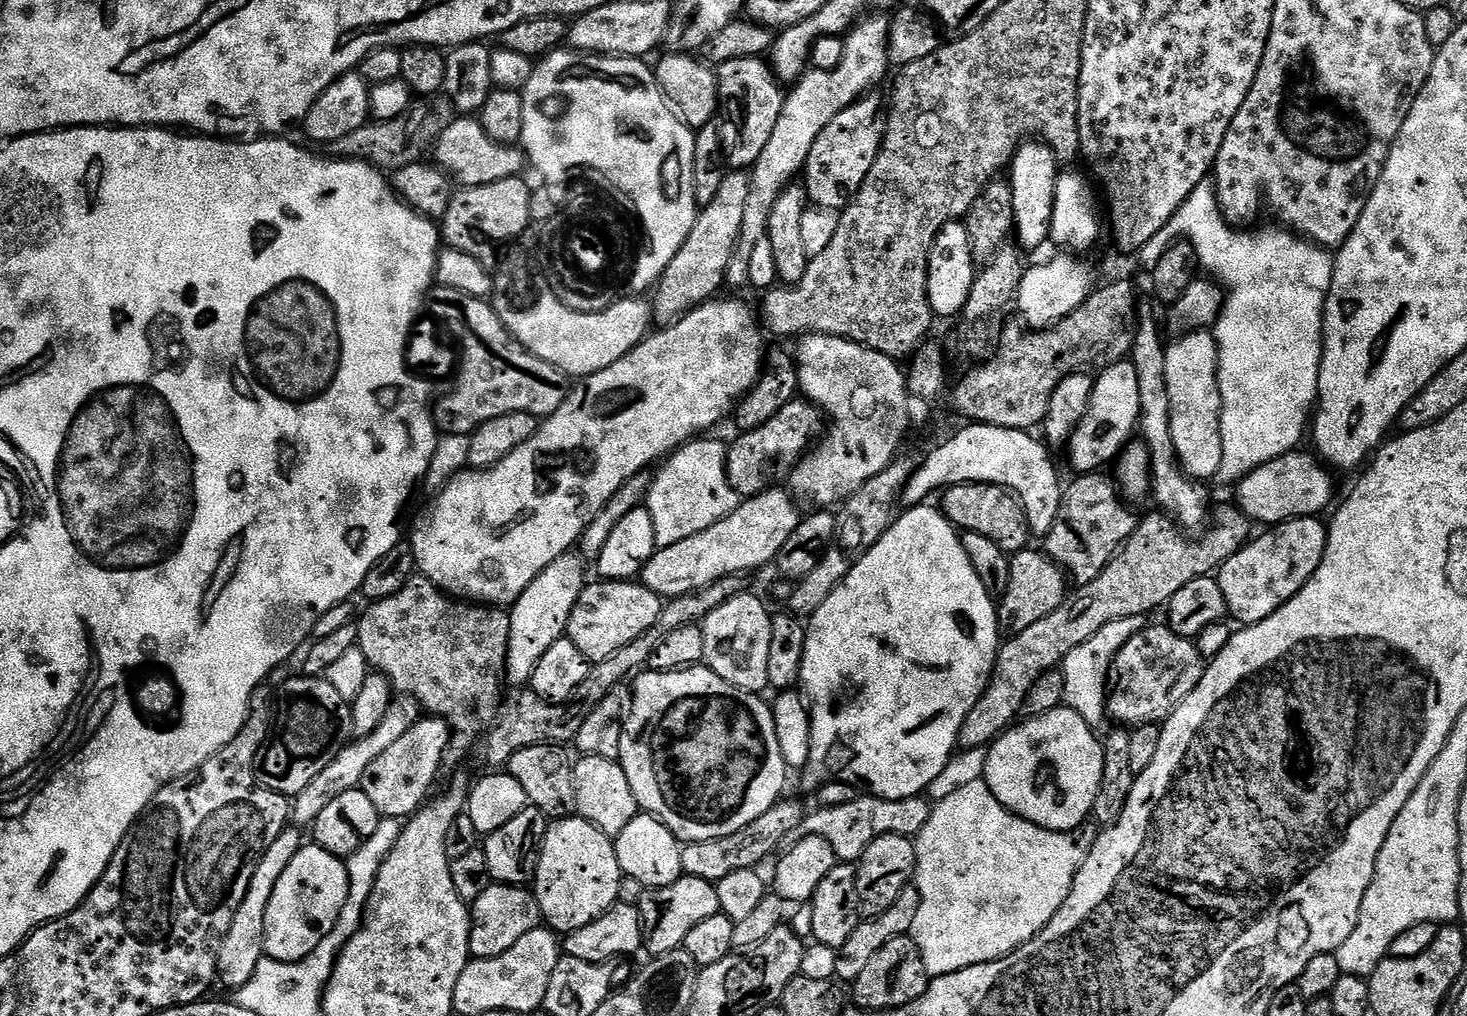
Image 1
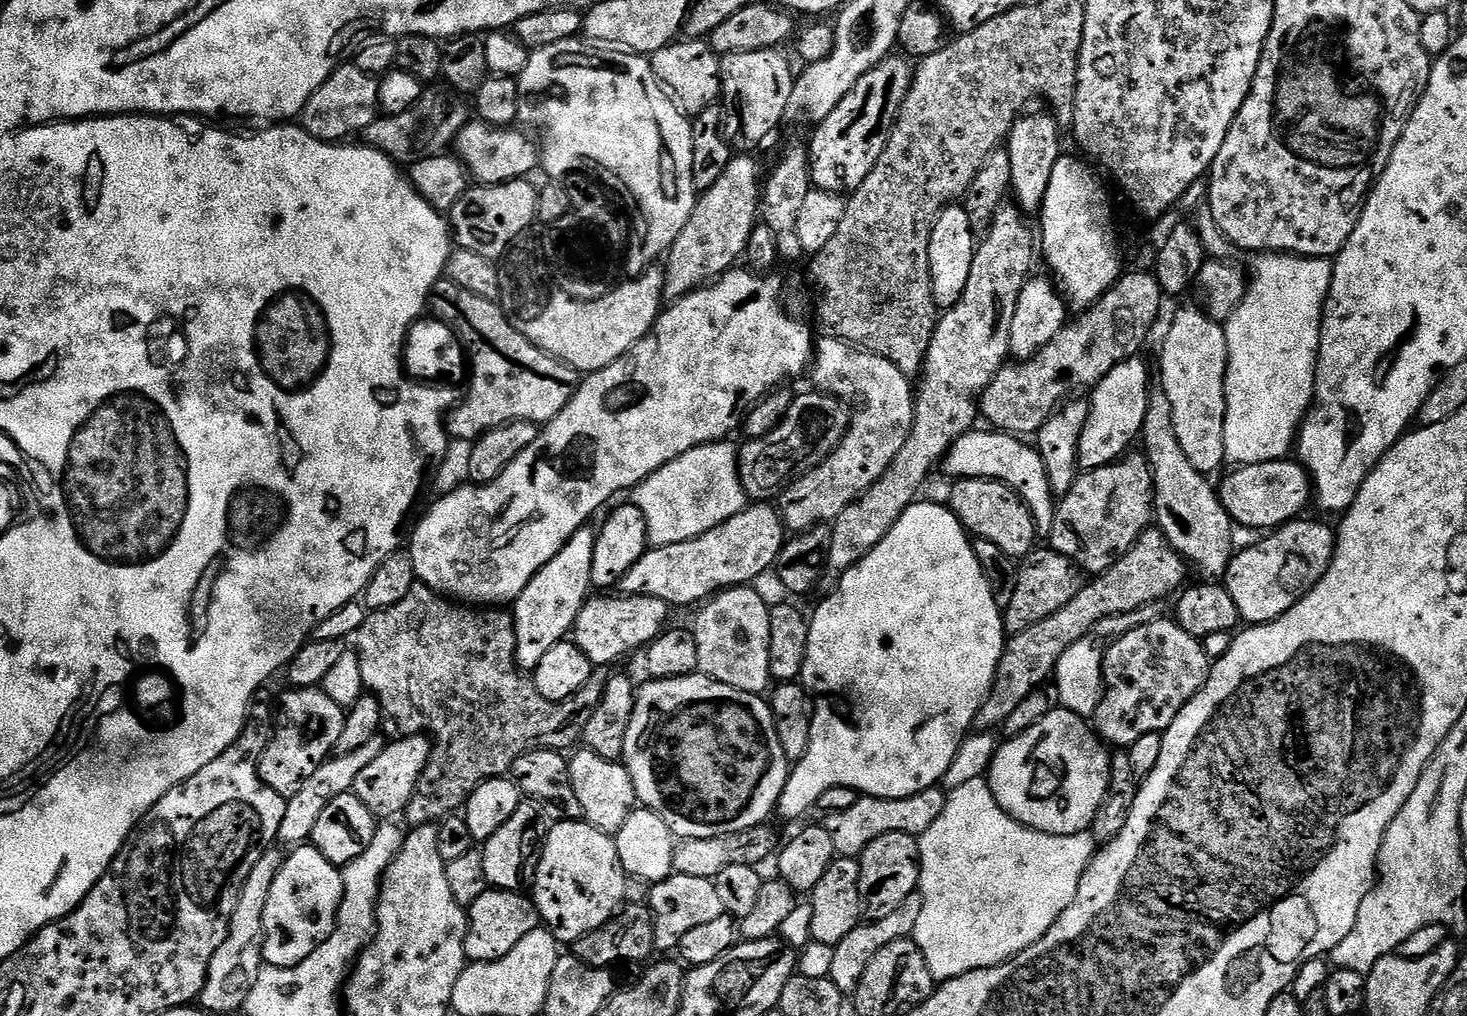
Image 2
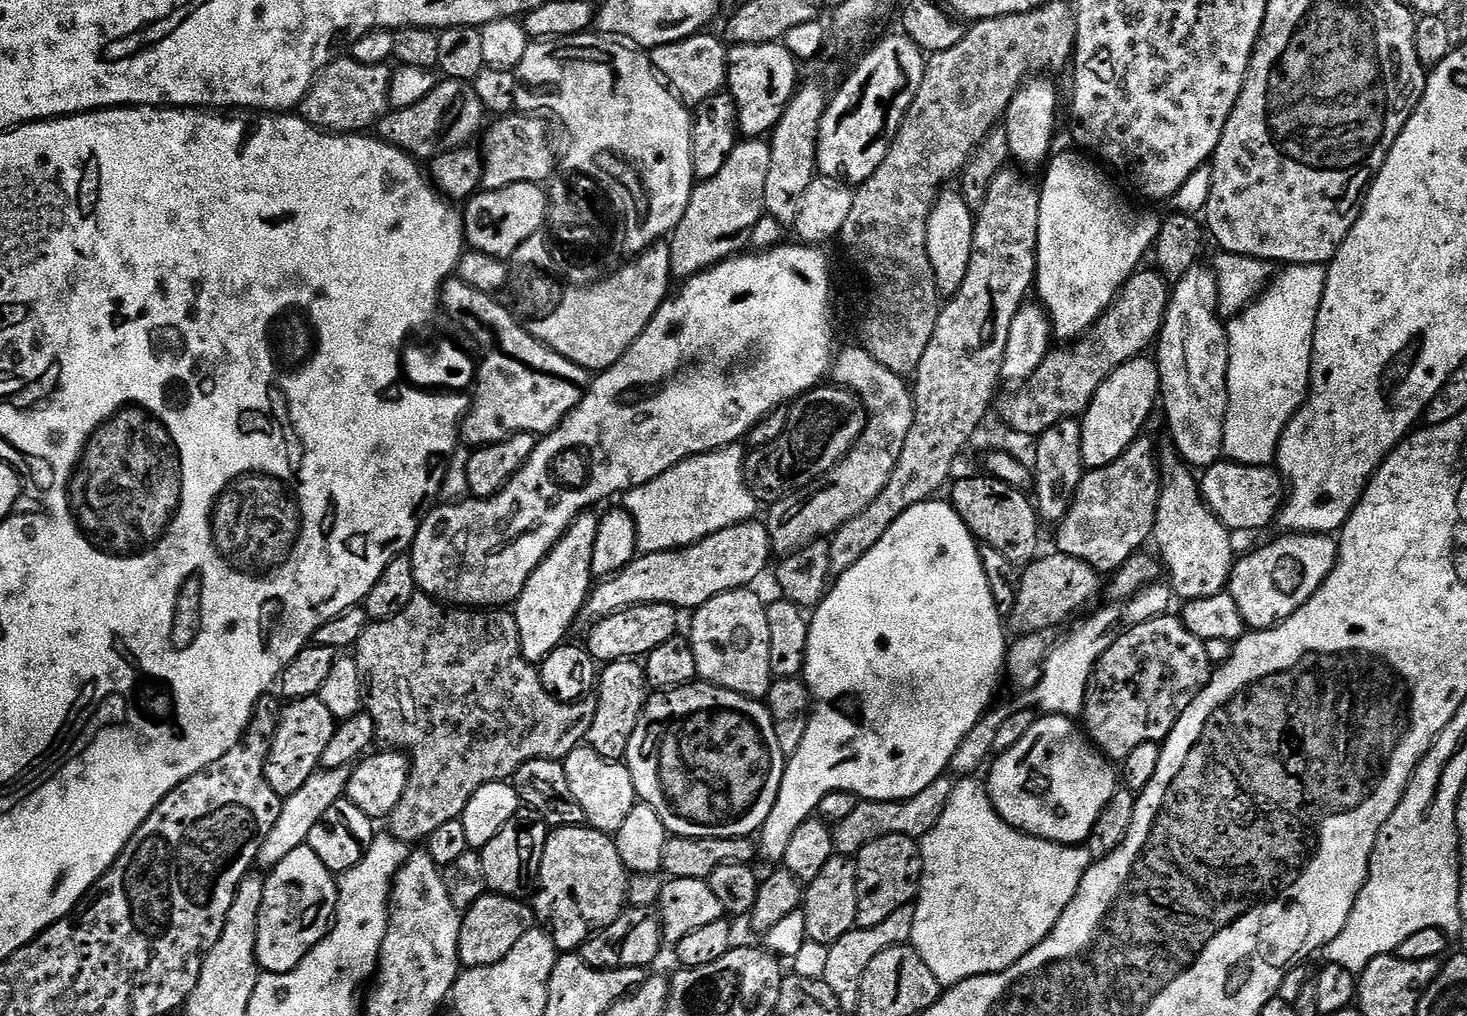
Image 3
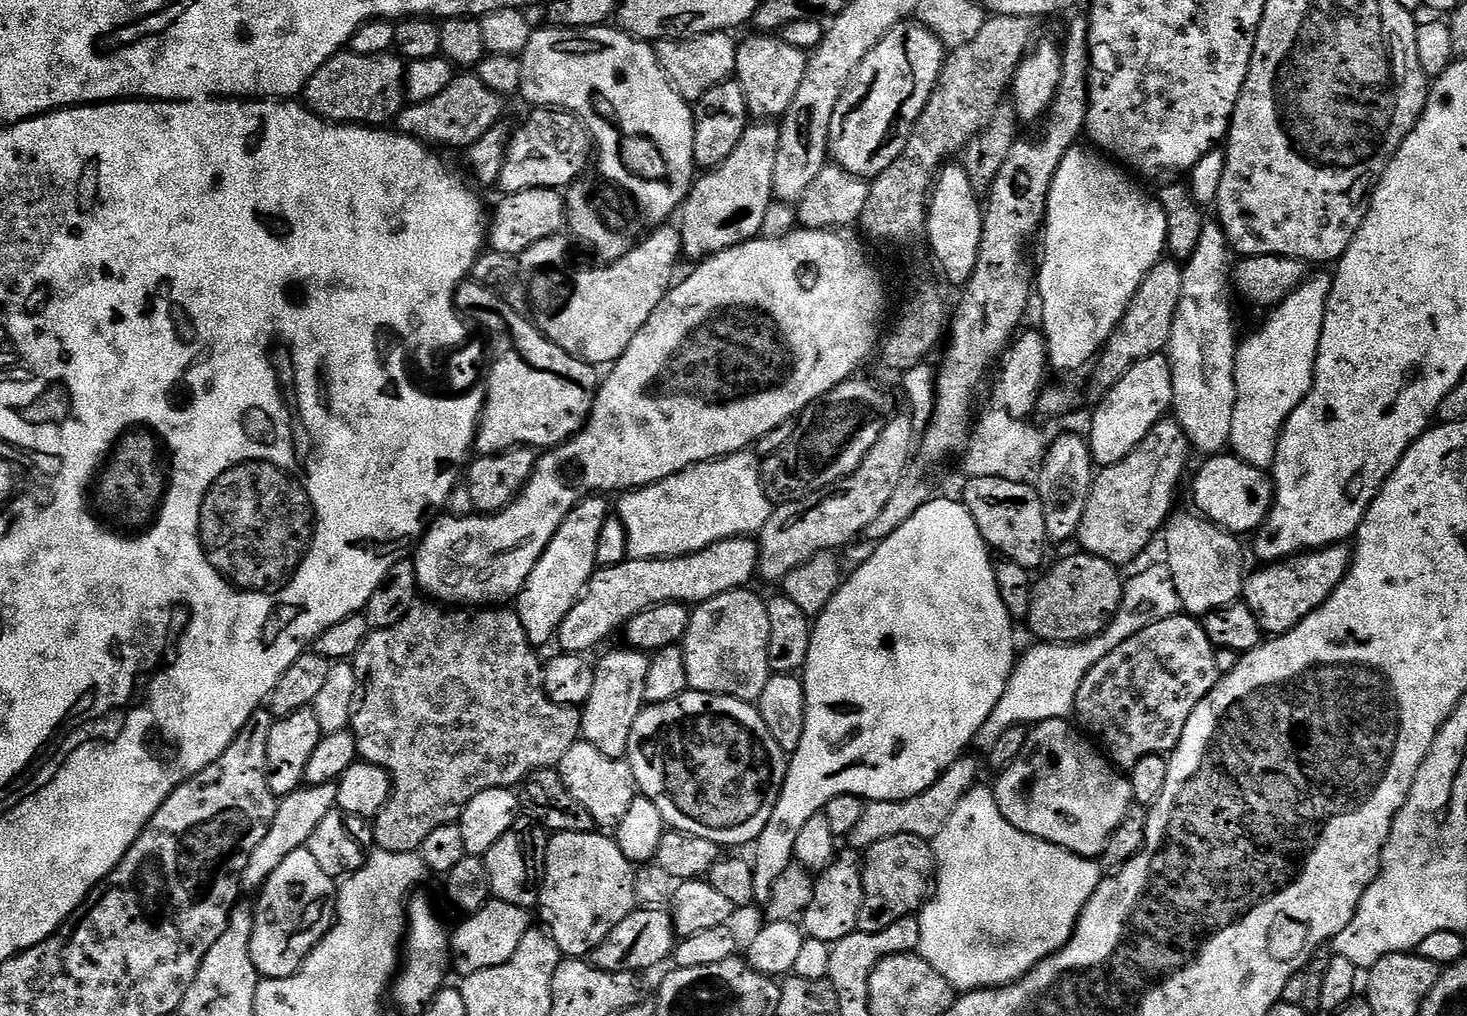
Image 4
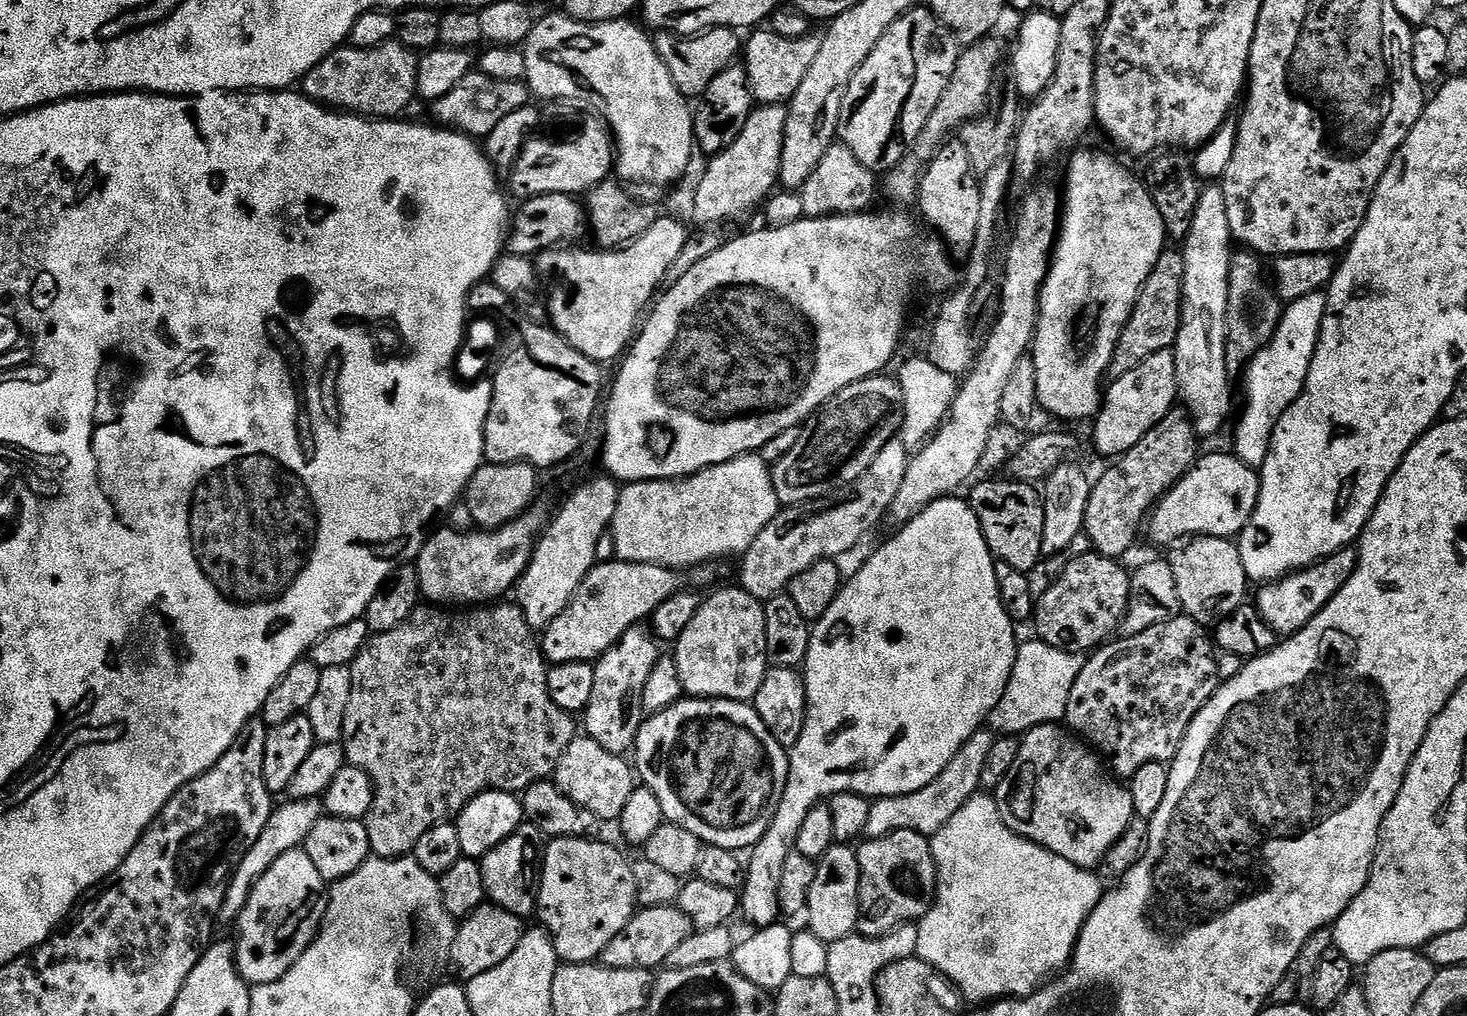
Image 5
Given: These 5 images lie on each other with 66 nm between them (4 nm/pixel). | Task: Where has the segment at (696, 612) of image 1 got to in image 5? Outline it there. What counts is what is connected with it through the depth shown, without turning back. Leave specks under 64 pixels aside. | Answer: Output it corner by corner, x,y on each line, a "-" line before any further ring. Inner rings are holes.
489,602
483,606
468,606
463,610
445,610
440,606
421,606
416,608
394,630
386,630
369,635
366,646
351,664
352,685
350,703
346,706
344,719
344,758
358,770
366,770
374,788
374,802
363,818
366,834
370,838
371,855
381,860
399,860
401,856
415,853
418,838
439,824
446,824
457,819
460,812
474,798
484,792
523,793
524,789
540,780
549,779
555,773
566,746
578,736
578,720
575,715
558,706
550,698
548,689
548,669
544,653
538,647
537,633
526,622
520,605
515,602

